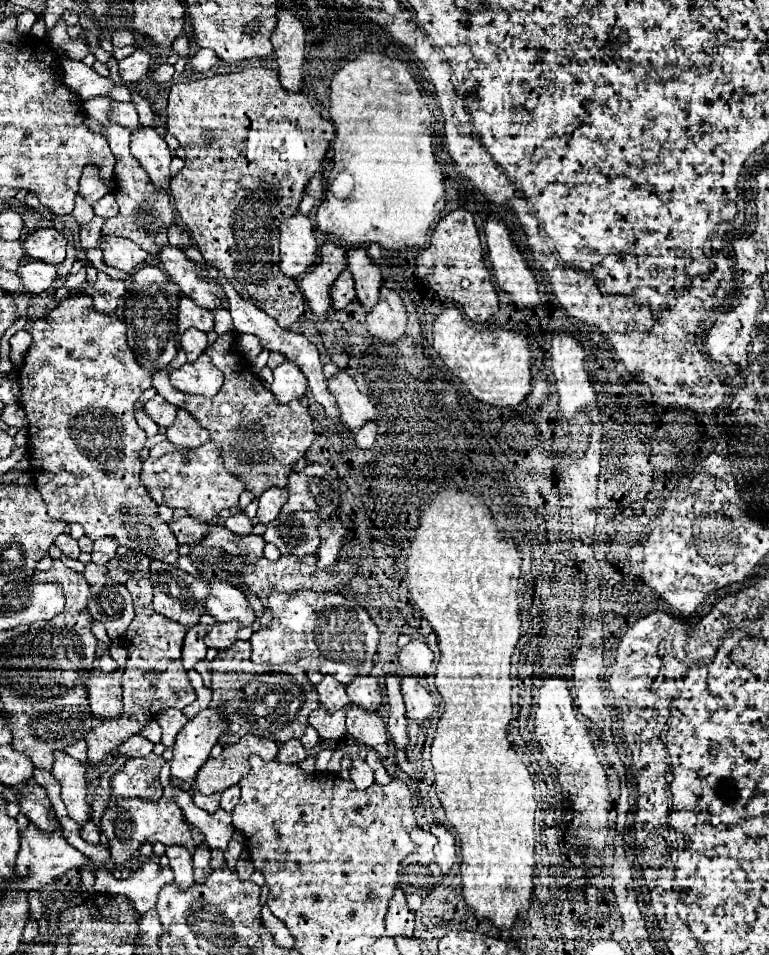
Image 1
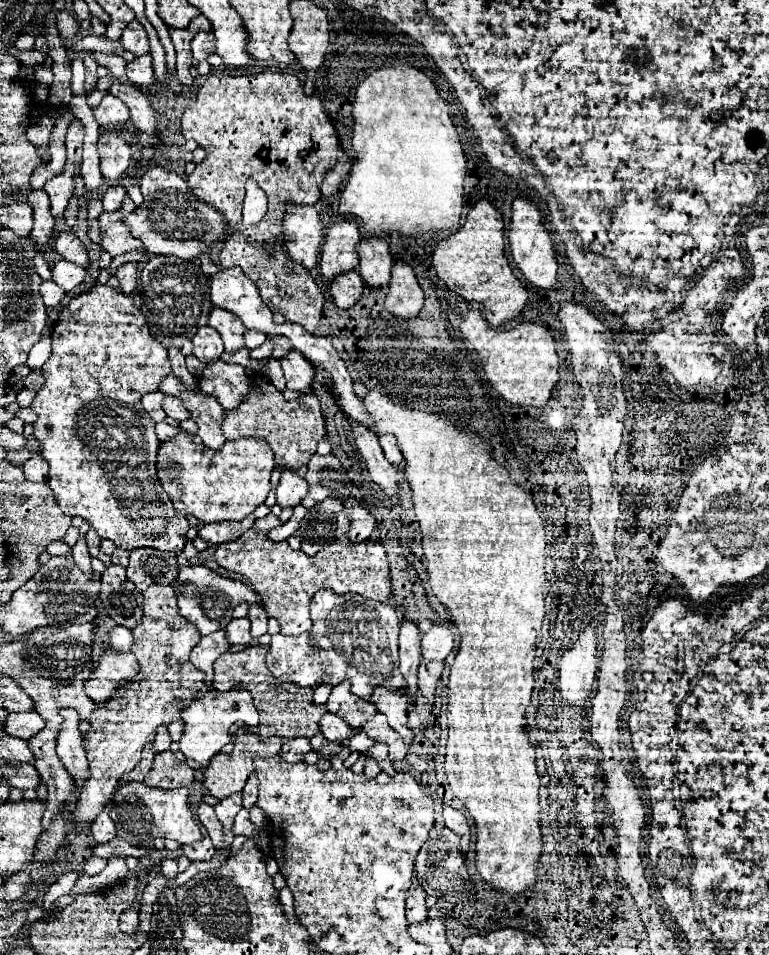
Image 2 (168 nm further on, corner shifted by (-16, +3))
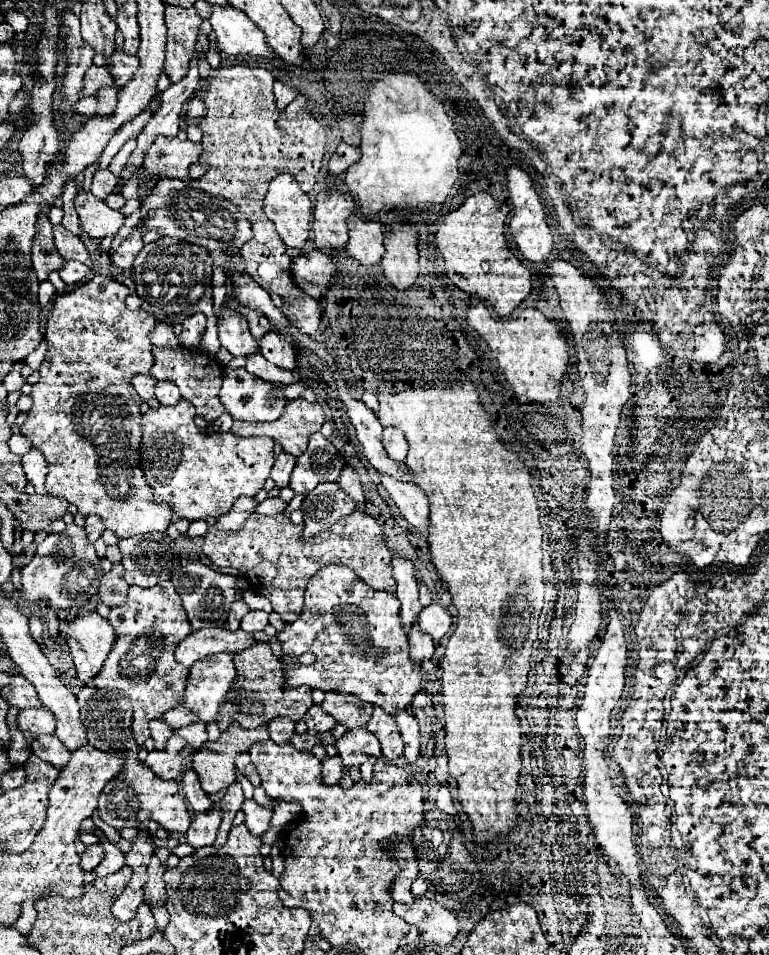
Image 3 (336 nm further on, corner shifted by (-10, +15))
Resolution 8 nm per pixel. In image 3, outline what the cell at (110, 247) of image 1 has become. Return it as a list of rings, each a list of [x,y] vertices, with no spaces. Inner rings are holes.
[[[78,191],[78,195],[74,197],[74,205],[82,229],[94,239],[118,233],[118,229],[124,223],[124,215],[120,211],[114,211],[108,205],[104,205],[104,201],[94,199],[90,191]]]

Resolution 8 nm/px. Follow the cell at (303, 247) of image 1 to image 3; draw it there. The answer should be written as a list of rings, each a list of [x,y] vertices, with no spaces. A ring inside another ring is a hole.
[[[278,175],[270,181],[264,213],[276,225],[280,239],[288,247],[304,247],[312,221],[312,203],[292,175]]]

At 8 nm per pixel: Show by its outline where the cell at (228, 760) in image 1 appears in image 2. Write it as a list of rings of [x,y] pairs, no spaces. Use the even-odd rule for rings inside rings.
[[[242,729],[238,731],[238,739],[234,743],[234,751],[232,753],[218,753],[208,769],[204,769],[204,785],[208,789],[208,793],[216,799],[224,799],[236,791],[244,789],[244,783],[248,781],[248,777],[254,773],[254,765],[252,761],[256,757],[276,757],[282,749],[282,739],[280,737],[270,737],[270,739],[262,739],[256,733],[244,733]]]

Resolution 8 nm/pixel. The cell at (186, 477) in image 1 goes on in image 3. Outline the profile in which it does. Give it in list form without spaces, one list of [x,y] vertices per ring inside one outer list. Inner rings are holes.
[[[180,399],[172,407],[148,409],[142,415],[140,467],[154,491],[154,501],[170,505],[176,517],[200,521],[228,513],[242,495],[254,497],[270,477],[274,441],[270,437],[238,437],[234,433],[208,433],[194,423],[196,409]]]

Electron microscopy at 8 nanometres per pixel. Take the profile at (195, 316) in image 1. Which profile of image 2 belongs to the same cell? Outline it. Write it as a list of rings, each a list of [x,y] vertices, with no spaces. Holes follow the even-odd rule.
[[[214,307],[210,311],[210,319],[208,319],[208,325],[214,327],[220,335],[222,335],[222,341],[224,341],[224,349],[226,351],[238,351],[240,347],[244,347],[242,343],[242,333],[244,333],[244,325],[240,325],[240,319],[234,315],[234,313],[228,313],[224,309],[218,309]]]

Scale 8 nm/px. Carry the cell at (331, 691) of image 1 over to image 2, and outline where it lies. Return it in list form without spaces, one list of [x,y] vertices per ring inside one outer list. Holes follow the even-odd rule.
[[[342,681],[332,689],[326,707],[330,713],[336,713],[344,721],[348,721],[348,725],[352,725],[354,729],[364,725],[364,721],[372,719],[376,713],[376,707],[370,701],[364,701],[350,691],[350,681]]]

